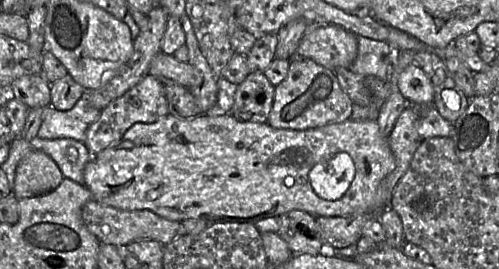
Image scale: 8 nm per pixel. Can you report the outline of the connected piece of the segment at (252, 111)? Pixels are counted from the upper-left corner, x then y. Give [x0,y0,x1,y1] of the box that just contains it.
[231,71,275,123]

